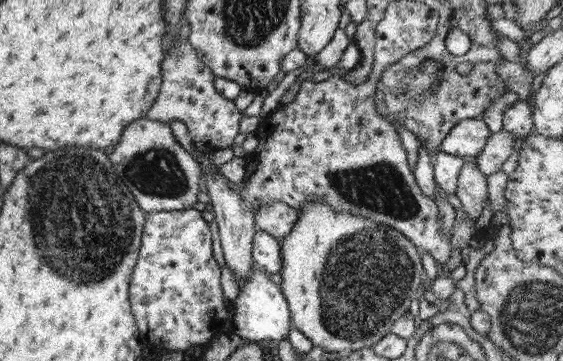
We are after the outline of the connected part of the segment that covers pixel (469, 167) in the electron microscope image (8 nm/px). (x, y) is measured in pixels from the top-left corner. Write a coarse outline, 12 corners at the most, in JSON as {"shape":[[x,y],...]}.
{"shape":[[474,158],[464,159],[455,195],[476,221],[487,202],[486,177]]}

